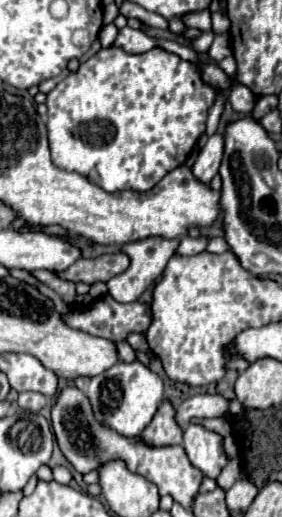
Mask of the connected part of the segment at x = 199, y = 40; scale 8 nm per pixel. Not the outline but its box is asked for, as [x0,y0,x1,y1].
[186,30,215,53]

